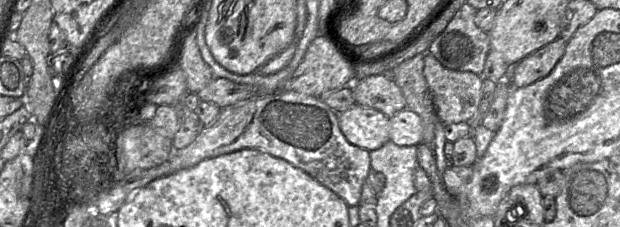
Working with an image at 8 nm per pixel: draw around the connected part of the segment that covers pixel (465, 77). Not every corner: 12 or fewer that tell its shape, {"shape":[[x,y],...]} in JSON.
{"shape":[[425,53],[423,74],[443,124],[467,122],[482,77]]}

